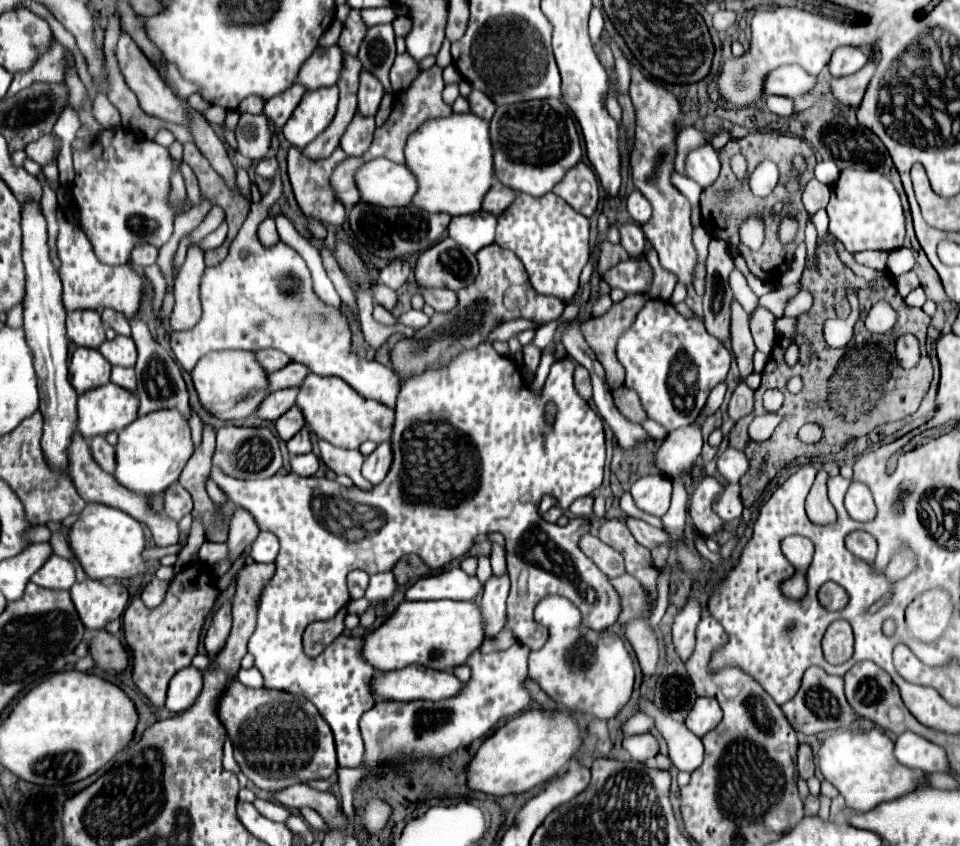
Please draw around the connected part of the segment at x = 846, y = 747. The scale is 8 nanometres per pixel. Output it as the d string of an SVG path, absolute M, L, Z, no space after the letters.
M842 728L824 738L816 754L822 776L832 786L838 788L838 792L846 798L846 806L856 812L866 812L876 808L880 802L894 800L920 786L920 778L924 774L906 768L898 760L894 760L892 748L894 742L878 728L872 730Z

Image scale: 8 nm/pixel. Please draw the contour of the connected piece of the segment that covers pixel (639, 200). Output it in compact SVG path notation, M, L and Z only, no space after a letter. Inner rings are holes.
M634 190L634 192L628 196L626 208L628 208L630 218L632 218L636 224L646 224L646 222L652 218L652 206L650 206L650 202L648 202L638 190Z

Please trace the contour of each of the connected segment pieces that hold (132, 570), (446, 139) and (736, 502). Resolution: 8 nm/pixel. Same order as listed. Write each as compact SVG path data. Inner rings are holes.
M88 504L80 518L72 524L70 530L70 548L74 550L78 562L82 564L84 572L92 580L104 580L104 578L132 578L138 574L144 574L144 550L146 550L146 536L144 528L138 520L128 516L122 510L100 506L100 504Z
M472 112L426 120L406 142L406 166L418 180L414 206L422 206L428 212L448 212L450 216L478 212L496 180L490 124Z
M726 484L722 492L722 500L718 500L718 516L722 516L726 522L736 520L742 516L742 500L740 500L740 486L738 484Z

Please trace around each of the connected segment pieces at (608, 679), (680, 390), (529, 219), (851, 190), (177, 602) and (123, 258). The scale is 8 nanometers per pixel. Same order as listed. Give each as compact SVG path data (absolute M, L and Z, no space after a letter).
M546 596L534 610L534 620L548 628L550 638L538 652L530 652L530 678L560 706L608 720L630 700L634 662L624 640L608 630L596 632L582 624L580 610L564 596Z
M650 300L638 312L634 324L618 338L616 356L626 370L624 386L640 396L648 418L662 424L666 432L698 418L714 384L726 378L732 360L724 344L704 328L700 318L686 320L672 304L660 300Z
M554 192L538 198L518 194L518 200L498 216L496 244L522 260L538 294L556 296L566 302L578 290L578 276L590 258L590 222Z
M844 168L838 182L832 186L828 202L830 232L846 246L848 252L856 254L862 250L896 250L904 244L904 212L900 196L894 184L874 170Z
M192 564L184 568L170 584L164 602L158 608L146 608L140 598L134 598L126 608L124 622L124 638L132 650L132 680L140 688L140 692L152 702L152 706L162 708L166 700L166 690L170 678L190 666L204 618L214 606L216 600L214 578L210 576L210 568L206 564Z
M124 128L104 130L98 134L98 138L92 142L88 150L74 154L74 172L76 176L70 186L72 188L70 192L80 212L80 228L92 242L98 260L110 266L124 264L130 260L130 252L136 246L150 242L156 248L162 248L170 240L173 234L174 217L171 212L169 213L170 206L166 201L166 191L162 192L168 190L172 176L172 160L168 148L150 140L134 140L134 134Z

